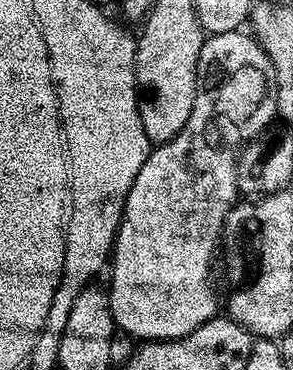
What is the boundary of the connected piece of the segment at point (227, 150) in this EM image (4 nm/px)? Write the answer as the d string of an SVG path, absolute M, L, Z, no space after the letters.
M236 31L208 36L201 47L201 55L197 59L195 74L197 75L197 95L193 99L193 111L189 115L189 123L185 123L185 127L181 127L181 131L177 131L177 135L173 139L169 139L164 145L154 146L151 154L145 159L145 167L141 167L141 171L137 171L137 179L133 179L133 187L125 199L123 218L115 236L115 247L112 249L109 258L109 274L111 273L109 296L116 330L123 332L124 329L129 336L139 337L140 342L181 339L185 335L197 331L197 327L201 327L220 312L220 298L219 301L215 298L215 289L211 286L211 260L214 257L216 260L217 250L220 248L223 236L223 224L240 196L239 155L247 142L266 134L272 124L270 121L276 120L277 117L277 75L273 71L273 63L269 59L269 55L265 55L265 51L256 43L250 32Z

